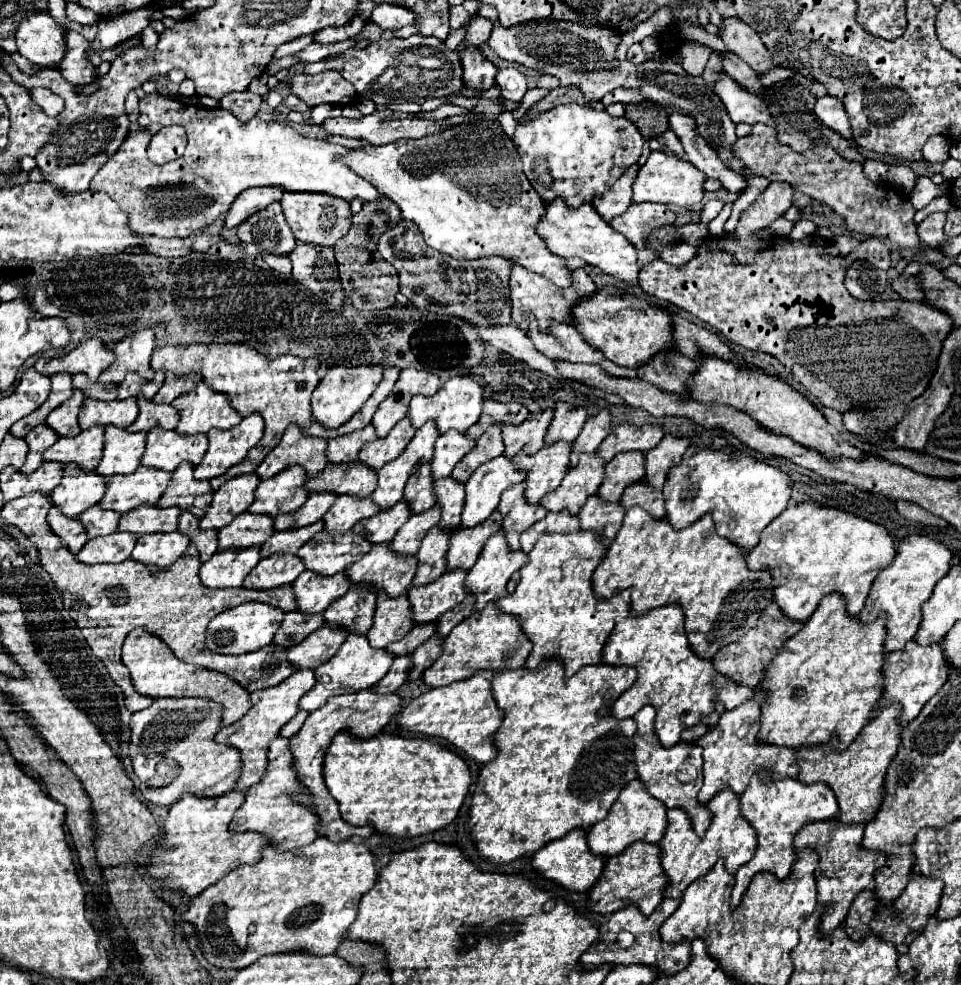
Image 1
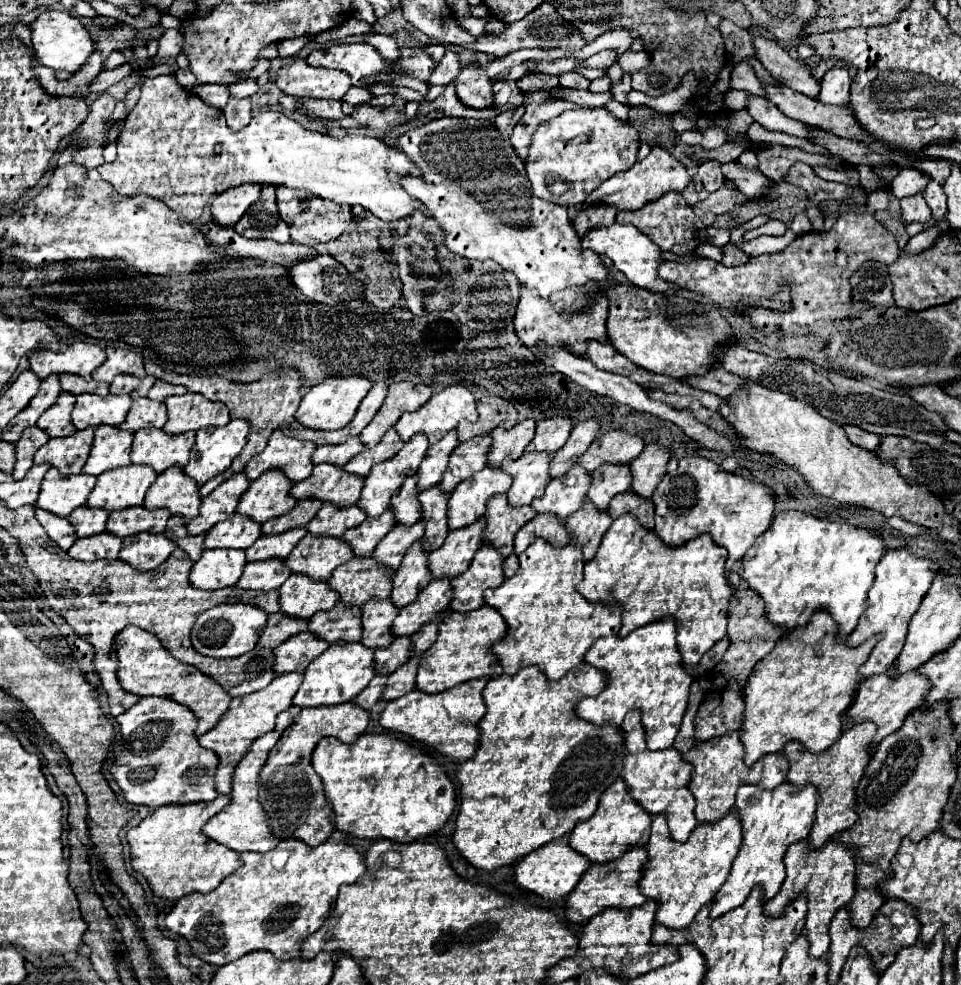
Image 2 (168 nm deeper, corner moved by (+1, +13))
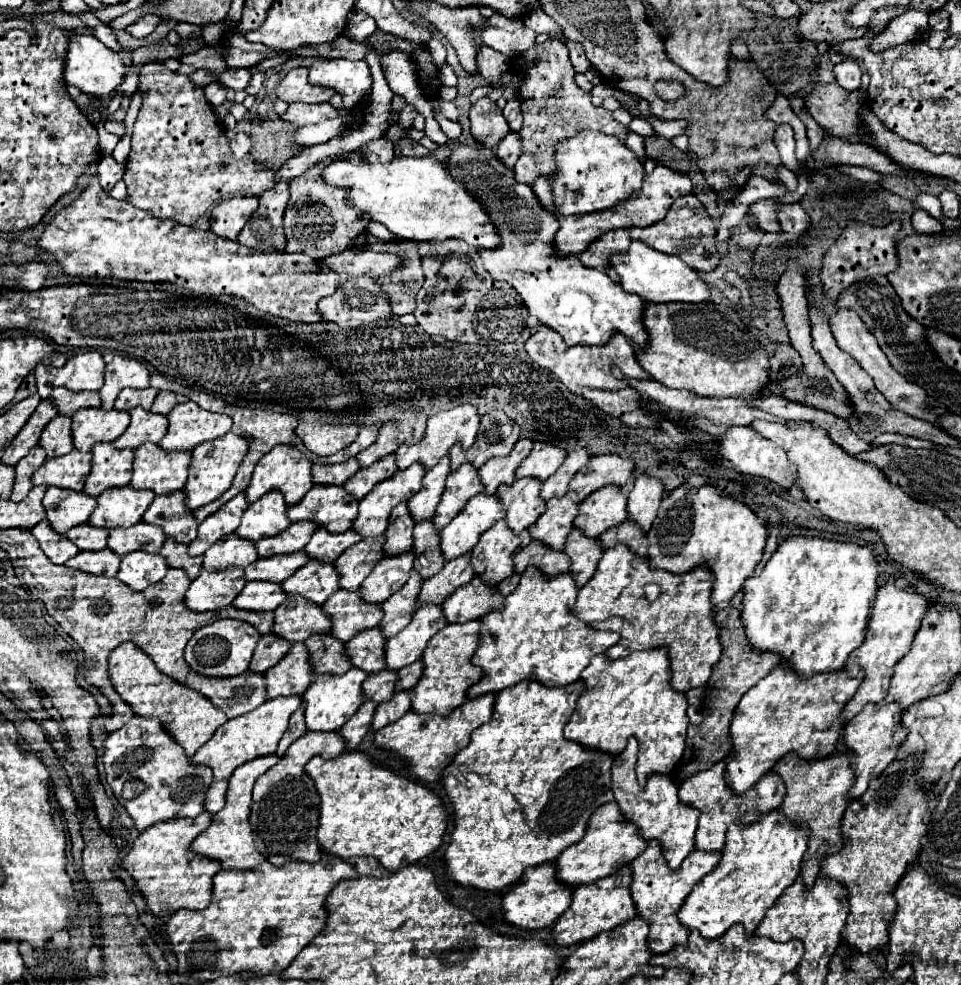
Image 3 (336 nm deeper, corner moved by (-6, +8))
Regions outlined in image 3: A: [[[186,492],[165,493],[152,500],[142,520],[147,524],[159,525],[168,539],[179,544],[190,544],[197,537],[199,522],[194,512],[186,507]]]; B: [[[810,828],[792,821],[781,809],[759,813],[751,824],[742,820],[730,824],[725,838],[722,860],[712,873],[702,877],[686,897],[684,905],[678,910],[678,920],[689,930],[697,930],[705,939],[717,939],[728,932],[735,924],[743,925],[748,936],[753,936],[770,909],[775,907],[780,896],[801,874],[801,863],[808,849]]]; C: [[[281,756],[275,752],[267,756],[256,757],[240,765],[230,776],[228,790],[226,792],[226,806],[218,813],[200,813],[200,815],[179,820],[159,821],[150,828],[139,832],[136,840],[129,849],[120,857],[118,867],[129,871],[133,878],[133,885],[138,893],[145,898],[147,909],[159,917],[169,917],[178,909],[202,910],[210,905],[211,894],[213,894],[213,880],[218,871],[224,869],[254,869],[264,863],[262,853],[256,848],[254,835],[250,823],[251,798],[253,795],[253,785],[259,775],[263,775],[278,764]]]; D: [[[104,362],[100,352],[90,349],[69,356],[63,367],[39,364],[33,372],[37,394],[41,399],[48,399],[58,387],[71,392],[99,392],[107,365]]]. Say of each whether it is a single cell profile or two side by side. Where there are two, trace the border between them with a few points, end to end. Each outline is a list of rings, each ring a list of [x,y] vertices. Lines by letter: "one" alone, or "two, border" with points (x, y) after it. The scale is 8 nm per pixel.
A: one
B: one
C: two, border (214, 814), (207, 827), (189, 845), (189, 848), (200, 855), (215, 859), (223, 867)
D: one

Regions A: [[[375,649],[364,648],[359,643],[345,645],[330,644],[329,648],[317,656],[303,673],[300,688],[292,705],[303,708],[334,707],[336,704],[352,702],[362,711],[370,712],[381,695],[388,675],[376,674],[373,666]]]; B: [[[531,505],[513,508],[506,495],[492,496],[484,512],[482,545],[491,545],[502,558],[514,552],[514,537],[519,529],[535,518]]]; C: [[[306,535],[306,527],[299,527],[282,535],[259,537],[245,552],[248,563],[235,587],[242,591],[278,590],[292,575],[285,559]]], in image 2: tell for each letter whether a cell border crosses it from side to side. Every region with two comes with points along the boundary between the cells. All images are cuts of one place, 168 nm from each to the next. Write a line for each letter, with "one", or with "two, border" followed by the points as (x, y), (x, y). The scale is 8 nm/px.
A: two, border (376, 674), (364, 688), (352, 701)
B: one
C: two, border (283, 561), (278, 558), (271, 558), (248, 563)

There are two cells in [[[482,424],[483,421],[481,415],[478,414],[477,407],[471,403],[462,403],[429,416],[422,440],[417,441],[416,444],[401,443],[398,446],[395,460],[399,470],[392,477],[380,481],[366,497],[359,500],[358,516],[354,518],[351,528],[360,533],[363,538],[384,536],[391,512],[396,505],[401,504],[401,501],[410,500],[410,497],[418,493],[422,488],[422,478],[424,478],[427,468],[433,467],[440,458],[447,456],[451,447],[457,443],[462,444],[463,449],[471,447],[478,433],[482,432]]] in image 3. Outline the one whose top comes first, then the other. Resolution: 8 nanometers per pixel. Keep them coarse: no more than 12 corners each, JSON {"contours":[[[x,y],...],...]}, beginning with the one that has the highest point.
{"contours":[[[462,403],[429,416],[422,440],[401,443],[399,470],[433,467],[462,444],[468,449],[483,424],[477,407]],[[412,464],[359,500],[351,528],[384,536],[391,512],[418,493],[426,470]]]}

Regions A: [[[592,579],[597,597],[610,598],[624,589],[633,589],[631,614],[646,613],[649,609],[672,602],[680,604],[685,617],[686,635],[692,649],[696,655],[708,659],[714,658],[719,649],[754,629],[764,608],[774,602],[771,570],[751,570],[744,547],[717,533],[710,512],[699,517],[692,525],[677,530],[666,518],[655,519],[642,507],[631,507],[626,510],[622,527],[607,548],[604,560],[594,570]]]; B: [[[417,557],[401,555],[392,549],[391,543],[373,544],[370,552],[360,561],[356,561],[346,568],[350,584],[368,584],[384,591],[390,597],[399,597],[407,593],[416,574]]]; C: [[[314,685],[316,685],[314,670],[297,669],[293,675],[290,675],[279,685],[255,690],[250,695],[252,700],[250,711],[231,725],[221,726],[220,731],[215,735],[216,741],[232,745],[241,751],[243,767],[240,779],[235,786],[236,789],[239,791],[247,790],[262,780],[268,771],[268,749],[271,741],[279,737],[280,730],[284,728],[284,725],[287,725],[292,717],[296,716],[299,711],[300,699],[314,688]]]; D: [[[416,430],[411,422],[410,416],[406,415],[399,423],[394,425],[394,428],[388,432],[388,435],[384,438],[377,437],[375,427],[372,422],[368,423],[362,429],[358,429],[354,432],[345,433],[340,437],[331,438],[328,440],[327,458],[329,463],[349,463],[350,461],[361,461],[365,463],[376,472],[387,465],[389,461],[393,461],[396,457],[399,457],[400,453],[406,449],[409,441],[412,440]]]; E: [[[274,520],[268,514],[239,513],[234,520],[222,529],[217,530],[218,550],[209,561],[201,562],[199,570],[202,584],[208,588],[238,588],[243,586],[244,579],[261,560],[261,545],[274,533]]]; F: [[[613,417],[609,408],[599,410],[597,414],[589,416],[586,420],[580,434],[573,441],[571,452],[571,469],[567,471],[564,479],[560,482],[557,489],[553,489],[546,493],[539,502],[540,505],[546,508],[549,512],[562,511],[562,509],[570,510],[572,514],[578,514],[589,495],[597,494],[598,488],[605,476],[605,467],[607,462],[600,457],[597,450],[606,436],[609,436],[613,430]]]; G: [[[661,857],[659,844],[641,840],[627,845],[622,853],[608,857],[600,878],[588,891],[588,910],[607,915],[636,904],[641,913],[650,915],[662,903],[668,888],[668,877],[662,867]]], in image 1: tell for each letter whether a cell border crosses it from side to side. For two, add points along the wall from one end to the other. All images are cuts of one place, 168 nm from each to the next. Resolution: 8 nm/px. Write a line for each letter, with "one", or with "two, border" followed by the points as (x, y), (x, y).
A: one
B: one
C: one
D: two, border (376, 436), (363, 444), (357, 459)
E: two, border (260, 546), (228, 547), (218, 550)
F: two, border (596, 452), (581, 452), (577, 456), (576, 462), (571, 466)
G: one

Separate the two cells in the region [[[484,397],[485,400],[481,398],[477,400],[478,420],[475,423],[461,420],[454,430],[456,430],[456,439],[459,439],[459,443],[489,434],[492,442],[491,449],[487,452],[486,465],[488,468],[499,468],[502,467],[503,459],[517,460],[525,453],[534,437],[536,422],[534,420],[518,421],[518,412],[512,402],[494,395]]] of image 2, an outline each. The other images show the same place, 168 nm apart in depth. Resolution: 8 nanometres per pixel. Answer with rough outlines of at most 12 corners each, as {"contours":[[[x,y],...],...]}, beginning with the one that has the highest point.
{"contours":[[[494,395],[477,400],[478,420],[455,427],[459,443],[517,424],[512,402]],[[534,420],[489,433],[487,467],[517,460],[531,443]]]}

